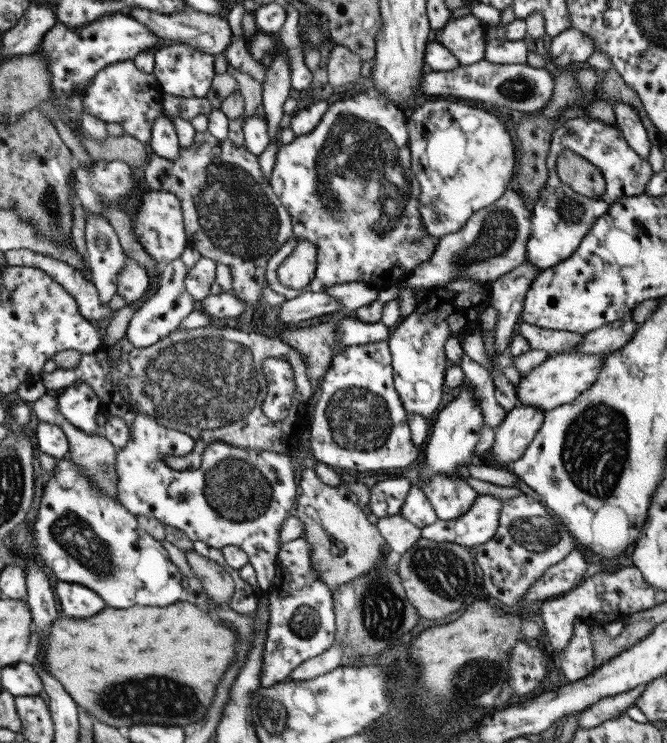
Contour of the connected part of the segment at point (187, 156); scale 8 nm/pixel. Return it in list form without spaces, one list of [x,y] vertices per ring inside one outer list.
[[[206,131],[197,132],[194,144],[192,144],[192,146],[188,148],[181,147],[178,158],[175,158],[174,160],[162,158],[162,156],[158,156],[158,154],[154,154],[151,150],[149,150],[149,158],[148,162],[146,162],[145,167],[145,180],[152,191],[165,191],[174,194],[178,198],[178,201],[180,201],[183,214],[183,226],[186,231],[188,246],[198,250],[202,257],[210,258],[214,262],[220,262],[220,264],[228,266],[228,269],[230,270],[230,274],[232,276],[232,294],[236,295],[239,300],[243,300],[247,304],[247,308],[253,304],[256,304],[256,308],[260,306],[261,290],[263,289],[263,286],[267,283],[266,268],[268,262],[273,254],[289,238],[293,237],[293,222],[291,221],[289,212],[286,211],[286,208],[284,208],[284,206],[282,206],[280,200],[276,197],[276,194],[270,187],[268,179],[266,179],[264,177],[264,174],[262,174],[262,170],[260,170],[259,156],[256,156],[256,154],[252,154],[252,152],[248,150],[248,147],[244,145],[234,146],[234,144],[232,144],[232,142],[230,142],[228,138],[220,142],[220,140],[216,140],[214,136],[210,136],[210,132]]]

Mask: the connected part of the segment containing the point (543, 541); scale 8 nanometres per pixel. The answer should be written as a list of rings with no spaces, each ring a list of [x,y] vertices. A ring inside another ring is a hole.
[[[522,493],[504,500],[494,536],[484,544],[474,546],[471,551],[484,572],[482,576],[489,596],[514,607],[524,601],[530,587],[545,575],[548,568],[564,560],[575,549],[574,540],[560,519],[555,520],[540,501]]]

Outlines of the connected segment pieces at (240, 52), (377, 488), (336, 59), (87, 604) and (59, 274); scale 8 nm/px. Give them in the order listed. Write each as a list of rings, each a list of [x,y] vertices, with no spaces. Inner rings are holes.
[[[231,15],[230,19],[235,29],[233,29],[231,45],[225,50],[227,62],[234,66],[236,70],[252,76],[254,80],[263,84],[267,65],[253,59],[253,55],[249,53],[247,44],[244,42],[244,35],[239,29],[238,22]]]
[[[406,477],[378,481],[369,488],[372,514],[382,518],[400,513],[411,486],[410,480]]]
[[[334,45],[326,70],[332,87],[354,83],[360,76],[363,60],[344,45]]]
[[[58,581],[56,586],[61,616],[70,618],[88,618],[98,614],[106,608],[106,602],[99,594],[82,584],[74,584],[66,581]]]
[[[27,248],[7,250],[4,258],[7,259],[7,265],[34,266],[44,270],[77,300],[80,314],[96,323],[102,330],[113,318],[115,313],[108,305],[102,305],[93,283],[85,280],[84,275],[80,275],[80,271],[70,265]]]

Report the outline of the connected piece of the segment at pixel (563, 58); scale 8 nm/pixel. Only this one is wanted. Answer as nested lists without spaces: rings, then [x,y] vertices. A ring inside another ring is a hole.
[[[570,27],[553,37],[549,56],[557,65],[572,66],[586,61],[595,51],[595,44],[587,34]]]

